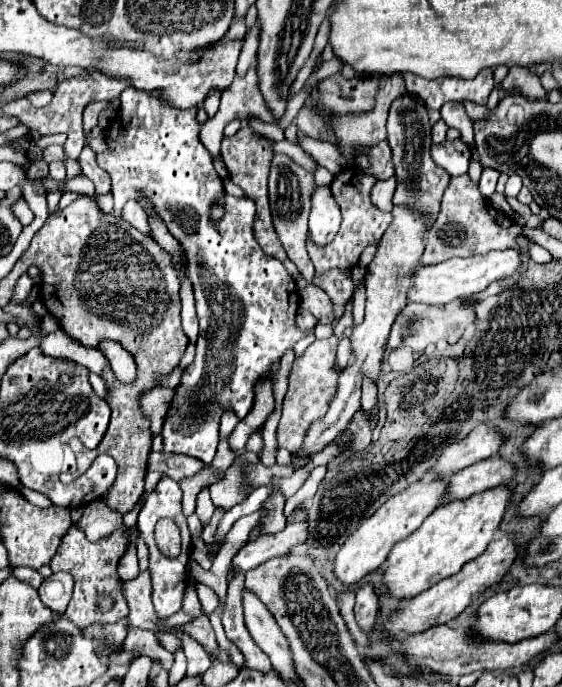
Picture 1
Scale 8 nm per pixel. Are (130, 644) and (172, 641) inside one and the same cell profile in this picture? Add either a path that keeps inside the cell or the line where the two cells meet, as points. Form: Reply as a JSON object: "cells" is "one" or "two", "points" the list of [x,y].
{"cells":"two","points":[[154,632],[156,640],[160,641],[160,644],[167,651],[170,651],[173,654]]}

